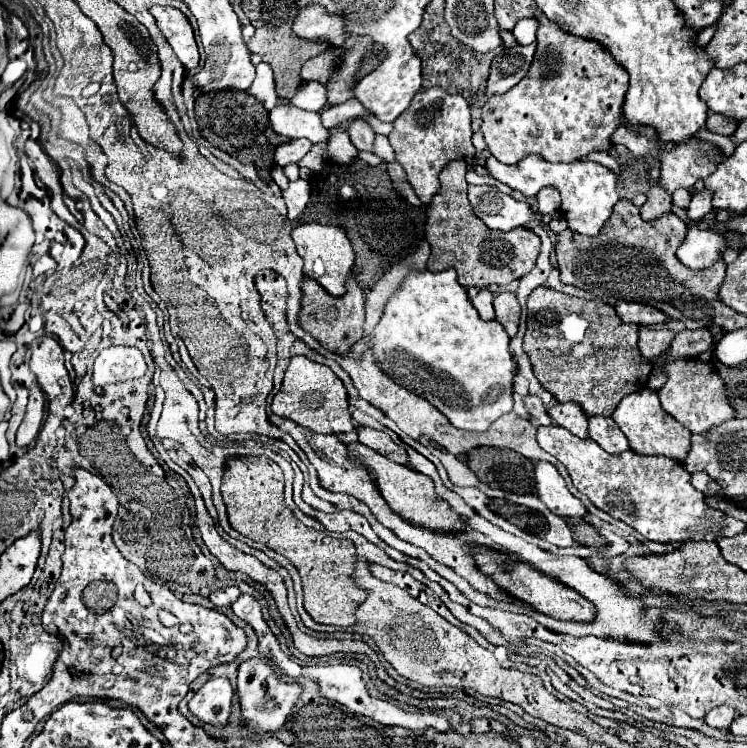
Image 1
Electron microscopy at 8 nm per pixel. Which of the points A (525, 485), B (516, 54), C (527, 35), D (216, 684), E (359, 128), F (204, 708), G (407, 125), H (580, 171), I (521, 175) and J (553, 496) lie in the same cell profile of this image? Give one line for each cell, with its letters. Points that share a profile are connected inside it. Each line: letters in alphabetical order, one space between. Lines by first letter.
A
B
C
D F
E
G
H I
J

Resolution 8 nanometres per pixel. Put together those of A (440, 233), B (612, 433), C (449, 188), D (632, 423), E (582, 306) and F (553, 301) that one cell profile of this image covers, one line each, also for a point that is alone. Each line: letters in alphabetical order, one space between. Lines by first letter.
A C
B
D
E F

